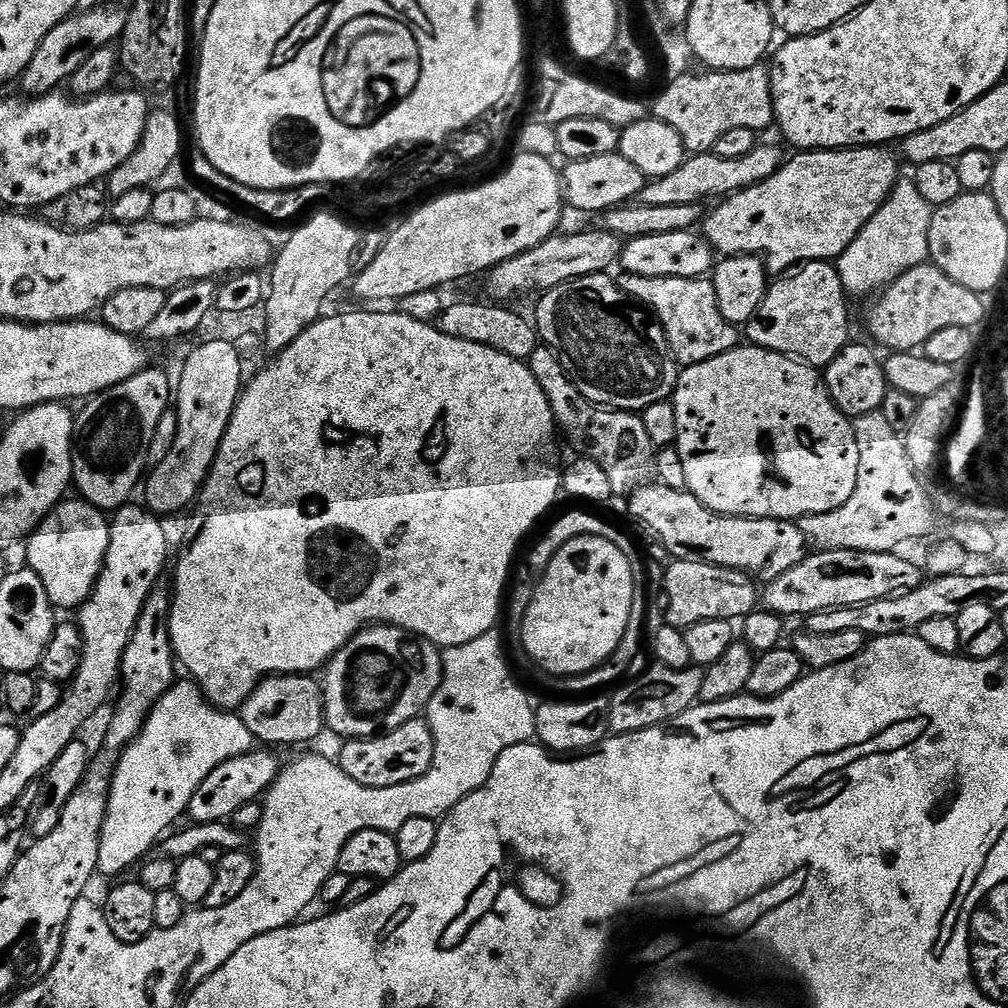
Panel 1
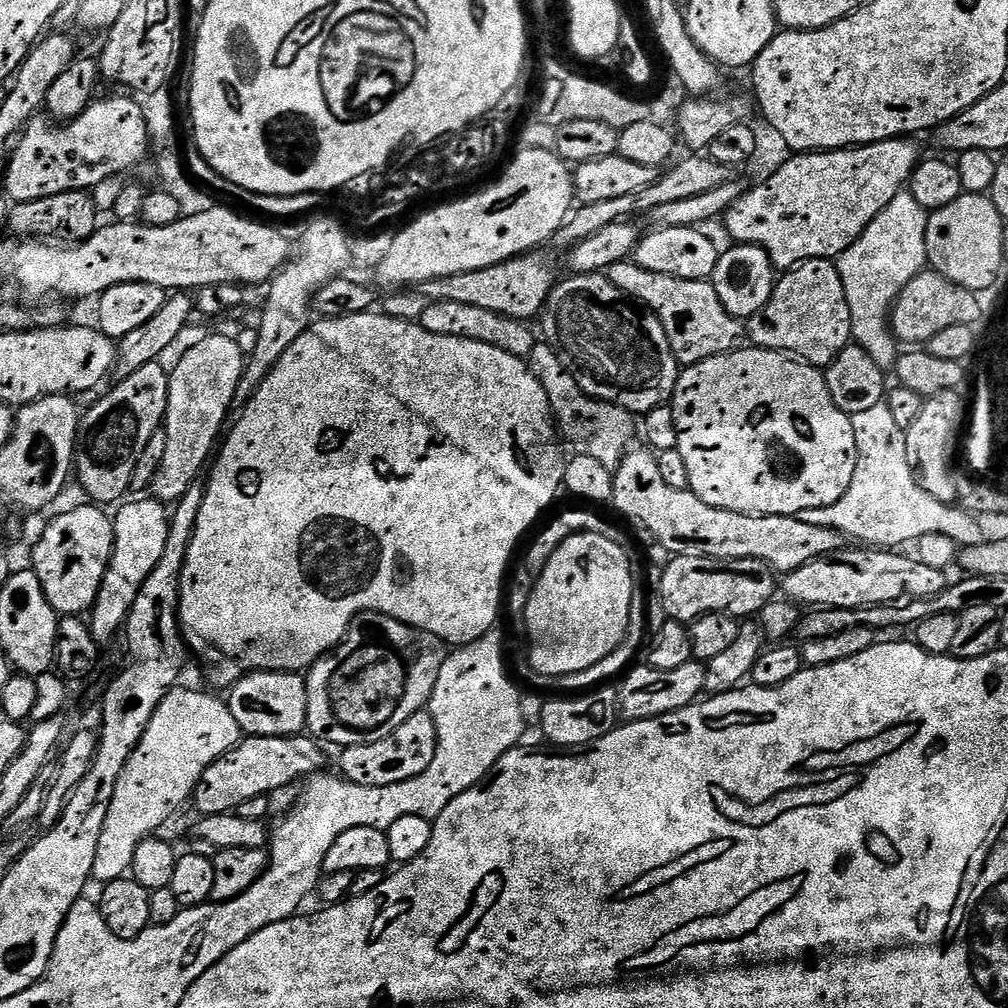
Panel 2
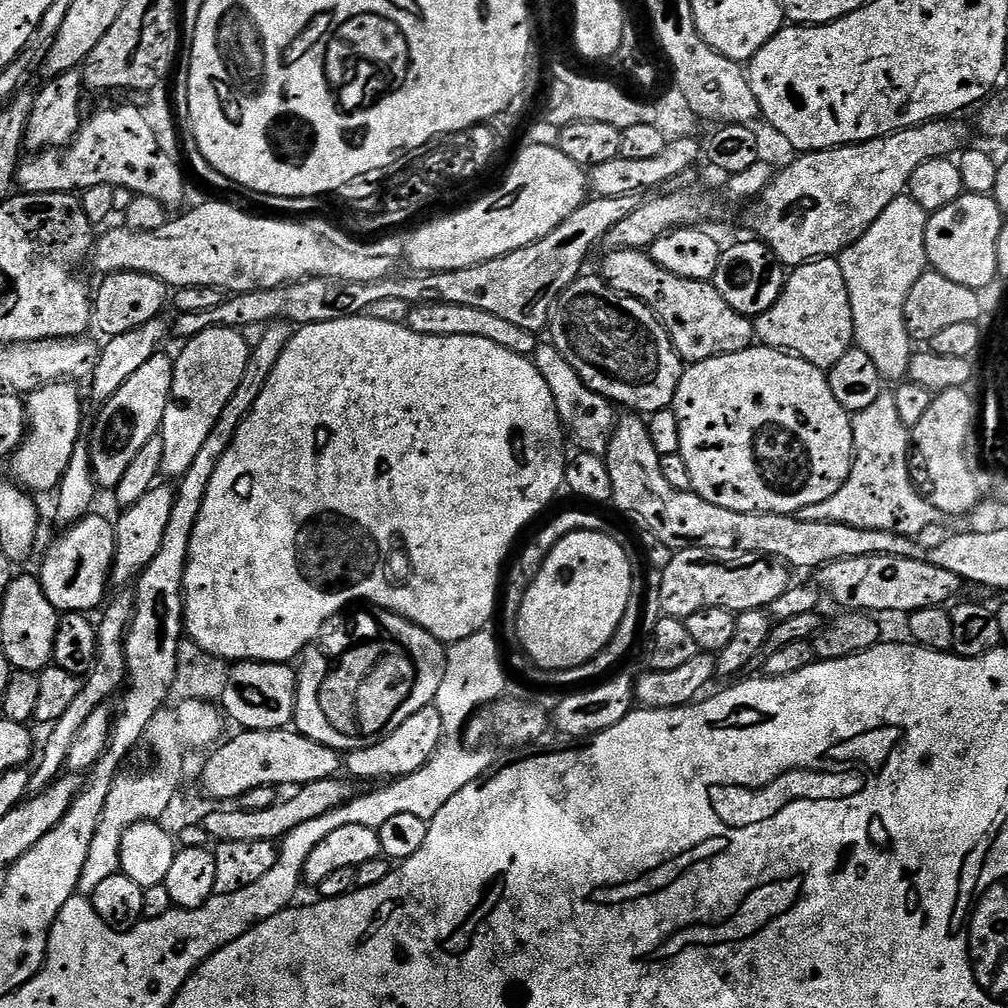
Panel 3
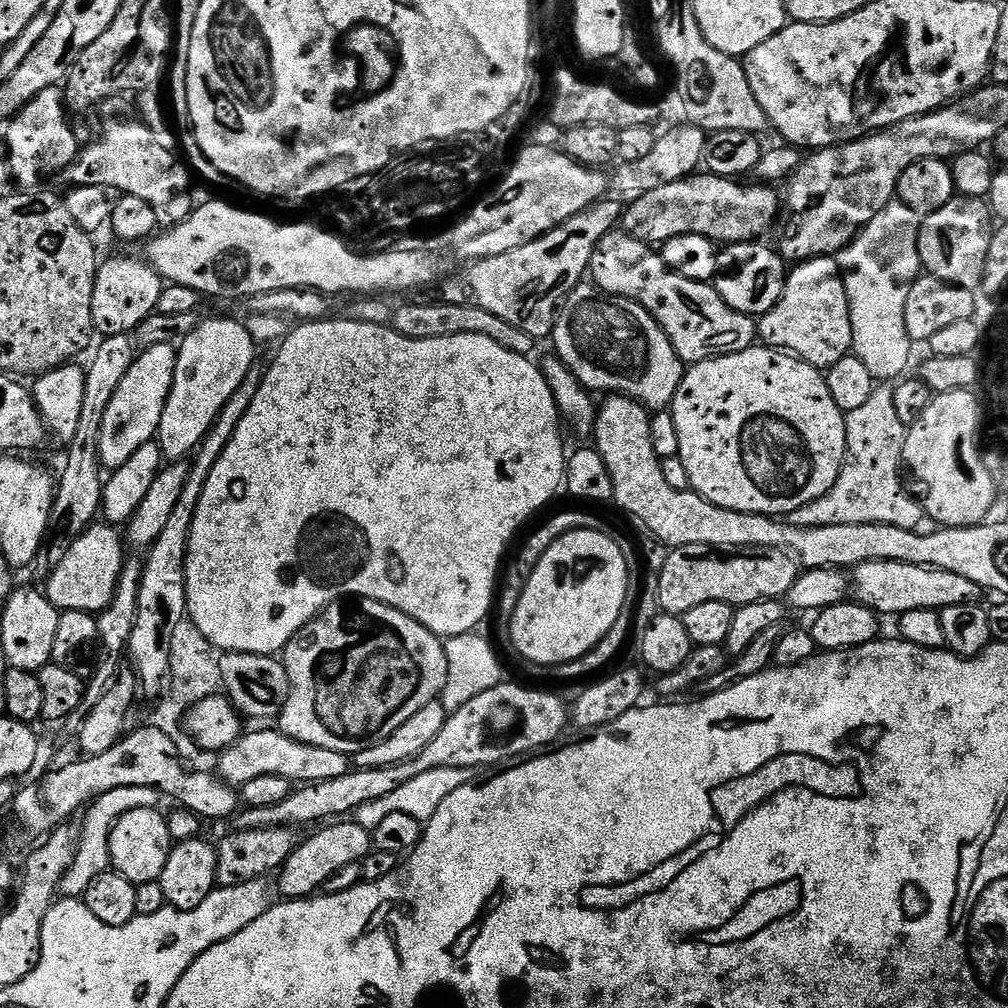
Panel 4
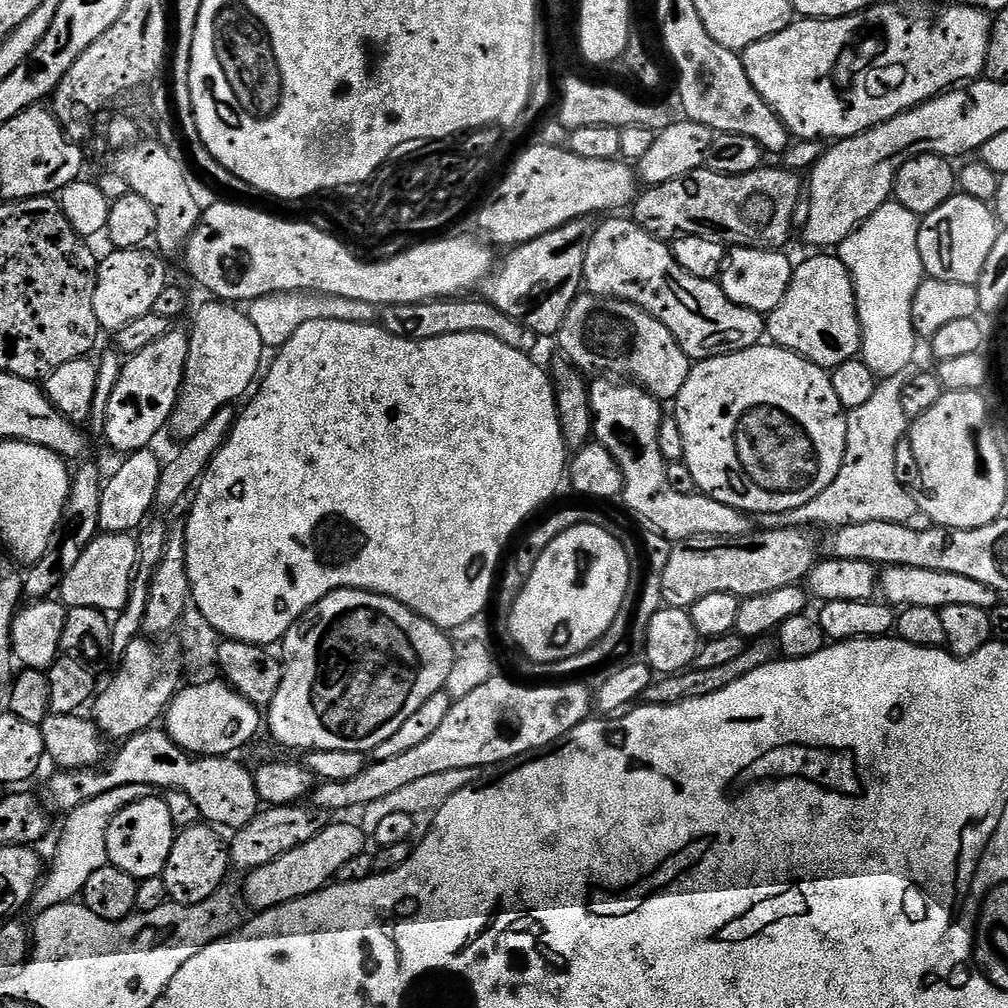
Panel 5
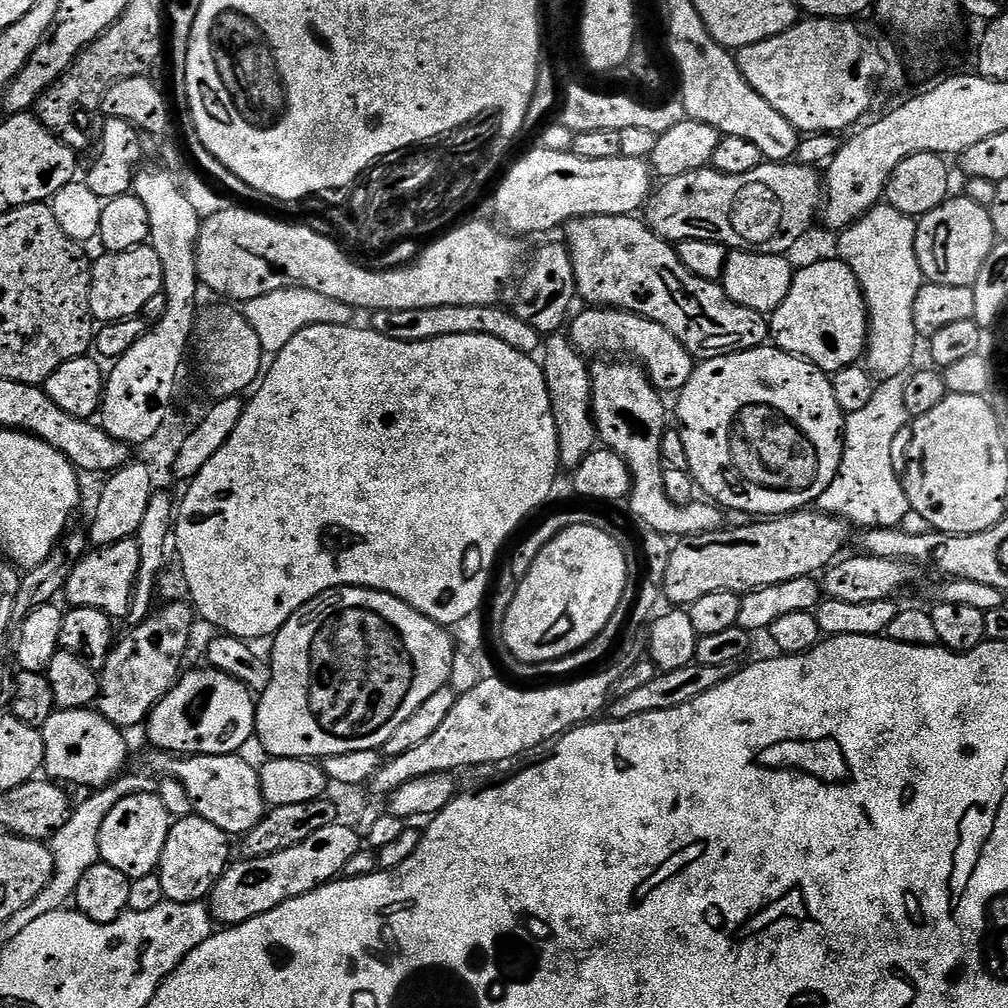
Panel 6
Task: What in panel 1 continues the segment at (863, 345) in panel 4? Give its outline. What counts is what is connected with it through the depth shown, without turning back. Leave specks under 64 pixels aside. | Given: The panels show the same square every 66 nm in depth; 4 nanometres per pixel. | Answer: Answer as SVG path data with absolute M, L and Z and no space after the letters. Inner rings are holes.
M904 178L888 195L888 201L880 207L878 214L866 222L866 226L846 246L834 263L842 278L842 286L849 297L868 296L879 293L898 279L902 274L914 270L929 259L930 222L932 205L918 194L918 186L911 179Z

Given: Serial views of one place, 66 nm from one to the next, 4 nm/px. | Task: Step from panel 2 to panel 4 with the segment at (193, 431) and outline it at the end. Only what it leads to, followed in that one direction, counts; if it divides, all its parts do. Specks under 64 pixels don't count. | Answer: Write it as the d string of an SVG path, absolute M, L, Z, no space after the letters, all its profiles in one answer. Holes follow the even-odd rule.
M201 319L194 334L179 344L174 382L162 410L158 433L158 443L165 461L187 461L199 449L222 406L230 402L234 390L242 386L246 374L257 363L256 352L258 346L250 338L247 327L236 320Z

